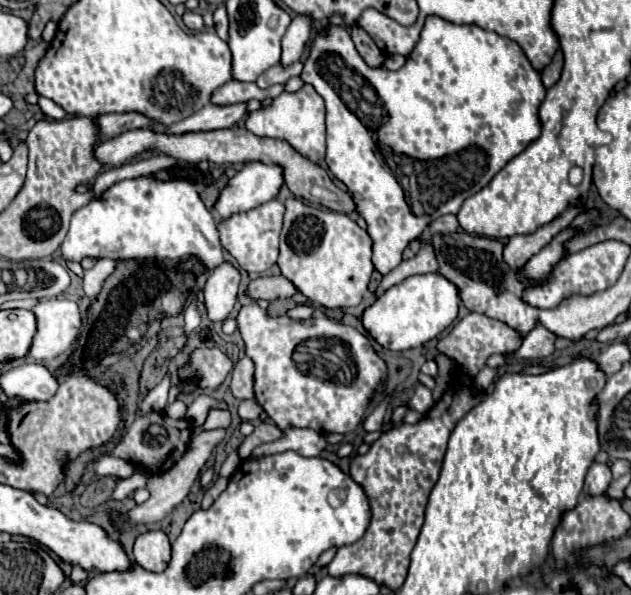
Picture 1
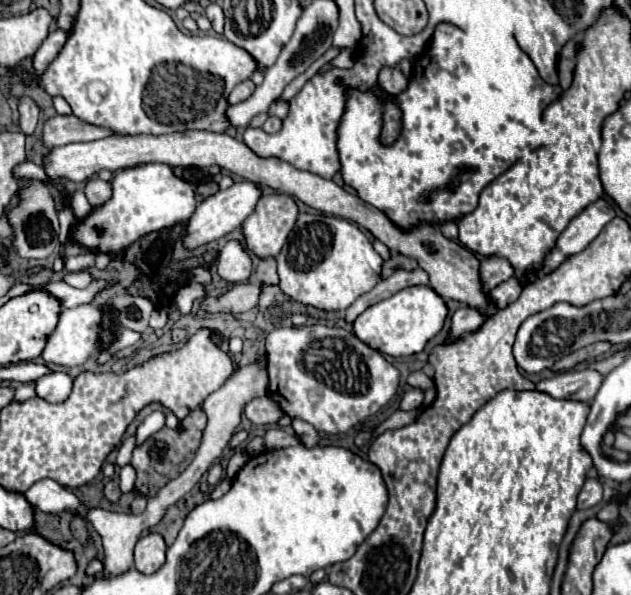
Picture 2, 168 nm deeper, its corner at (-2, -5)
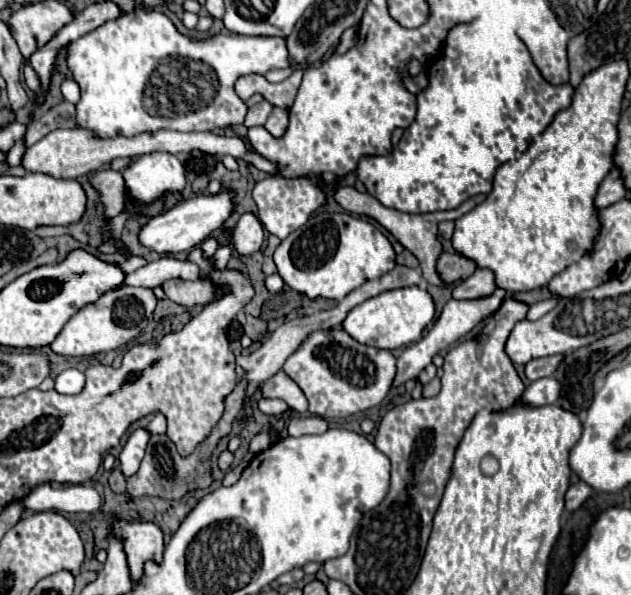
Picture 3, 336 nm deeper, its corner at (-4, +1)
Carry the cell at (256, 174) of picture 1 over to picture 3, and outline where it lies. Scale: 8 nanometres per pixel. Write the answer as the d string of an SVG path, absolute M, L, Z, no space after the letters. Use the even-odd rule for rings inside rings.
M234 189L220 191L218 195L194 195L188 201L178 203L170 211L166 211L158 217L152 217L146 223L146 227L140 231L140 243L148 249L158 251L158 253L190 251L194 247L198 247L210 233L214 233L216 229L220 229L226 223L226 219L236 209L234 197L236 197Z

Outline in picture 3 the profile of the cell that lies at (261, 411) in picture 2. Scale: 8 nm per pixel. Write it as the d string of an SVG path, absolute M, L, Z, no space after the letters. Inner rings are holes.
M260 397L258 399L258 409L266 415L282 415L286 413L288 405L282 401L282 399L266 399L266 397Z

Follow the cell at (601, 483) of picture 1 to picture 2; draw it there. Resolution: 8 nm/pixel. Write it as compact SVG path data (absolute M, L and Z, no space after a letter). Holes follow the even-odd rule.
M588 479L578 495L578 503L576 503L576 509L590 509L590 507L596 507L598 503L602 503L604 499L604 489L602 489L602 483L596 481L596 479Z

